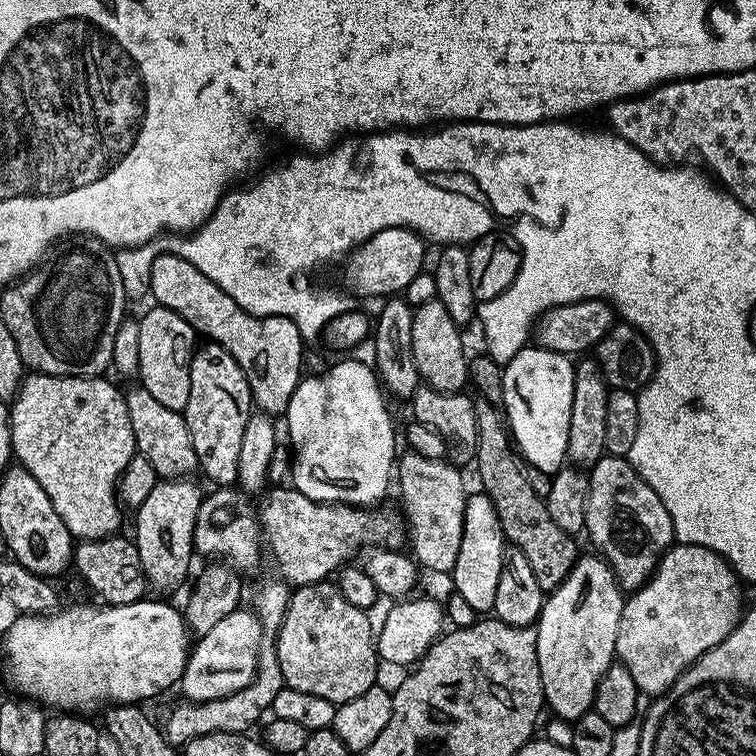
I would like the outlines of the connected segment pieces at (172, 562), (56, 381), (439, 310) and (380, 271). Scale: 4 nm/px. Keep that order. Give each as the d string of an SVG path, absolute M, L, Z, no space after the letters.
M192 478L161 479L147 495L146 500L135 509L136 514L136 549L138 558L142 558L142 570L149 585L155 588L176 588L188 576L194 557L194 526L198 522L198 510L204 500L205 493L200 492Z
M45 372L28 374L20 385L20 393L10 404L12 451L19 467L38 478L66 530L81 541L98 540L121 531L118 485L128 463L137 455L124 392L104 379L108 378L103 375L48 376Z
M429 298L421 308L414 311L412 341L414 342L414 362L418 366L421 381L439 392L458 392L469 383L469 353L464 353L464 340L460 337L461 325L450 318L450 310L435 298Z
M387 228L378 230L365 244L352 249L347 257L348 282L362 296L392 298L403 288L408 288L420 276L424 268L425 237L410 228Z

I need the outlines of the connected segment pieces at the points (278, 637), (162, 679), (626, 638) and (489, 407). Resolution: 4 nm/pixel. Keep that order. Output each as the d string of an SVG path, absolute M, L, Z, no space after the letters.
M321 582L296 588L289 595L288 609L282 618L282 626L274 637L278 666L282 670L285 685L294 690L302 690L302 694L318 694L318 698L326 698L337 706L377 687L378 653L374 639L374 624L372 628L368 616L369 613L365 609L354 606L354 602L348 602L335 583Z
M151 598L130 602L129 604L95 603L72 604L69 608L61 607L55 612L47 614L20 614L15 617L17 620L9 626L8 637L4 640L4 656L8 659L8 680L20 691L17 693L21 697L35 700L49 709L52 707L52 710L75 710L77 713L84 714L89 711L87 708L96 708L99 704L104 704L103 706L111 705L113 702L140 704L145 702L144 700L152 700L155 696L162 695L167 688L175 689L179 685L182 674L186 670L186 662L190 651L190 639L188 640L190 629L184 623L179 607L175 608L172 604L163 604L162 601L151 600Z
M673 543L647 582L625 599L622 618L618 622L616 660L624 664L626 670L630 670L641 694L655 698L668 691L668 687L699 656L705 656L736 629L742 619L740 587L741 581L732 567L714 550L693 544Z
M483 398L476 400L476 425L478 442L474 468L480 471L480 480L484 483L481 484L483 491L487 492L490 500L494 502L494 510L498 510L498 522L504 531L504 539L511 547L526 554L526 562L530 562L530 570L534 570L534 579L537 580L538 586L545 594L550 593L564 581L566 574L570 574L570 570L575 566L578 555L575 544L577 541L562 531L550 518L545 497L541 493L539 496L535 486L528 481L528 476L524 473L525 465L514 451L514 441L505 417L493 401Z

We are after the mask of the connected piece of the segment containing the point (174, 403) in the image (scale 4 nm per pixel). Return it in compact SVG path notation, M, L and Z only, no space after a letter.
M152 306L145 316L139 317L138 326L138 360L140 371L139 383L162 406L183 413L186 402L190 402L190 366L194 349L198 344L198 333L174 310Z

